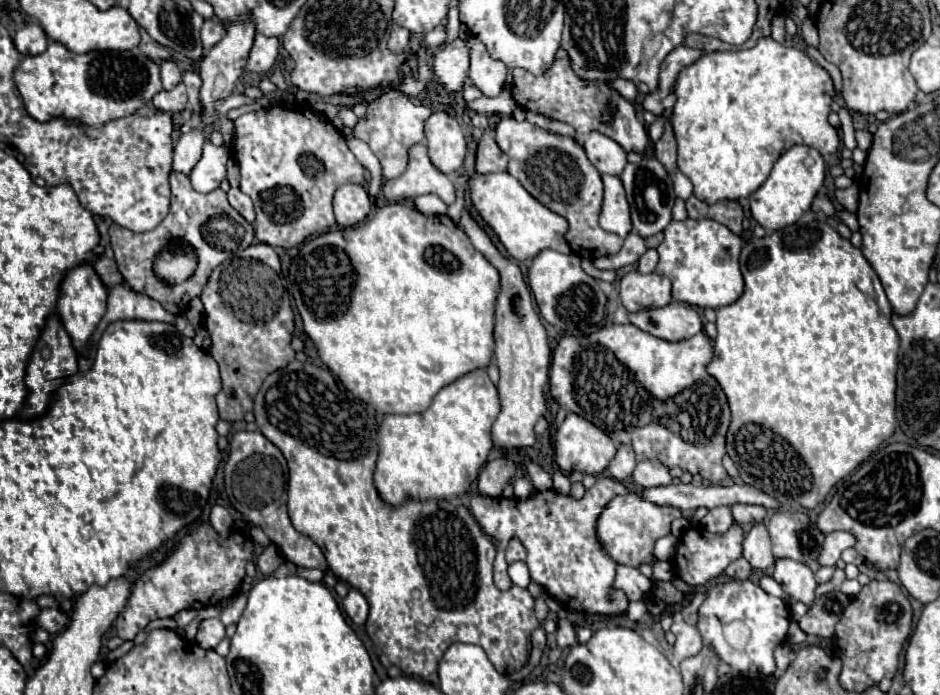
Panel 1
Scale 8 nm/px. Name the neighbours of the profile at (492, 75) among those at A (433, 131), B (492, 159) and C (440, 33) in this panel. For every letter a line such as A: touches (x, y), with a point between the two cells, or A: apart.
A: apart
B: apart
C: apart

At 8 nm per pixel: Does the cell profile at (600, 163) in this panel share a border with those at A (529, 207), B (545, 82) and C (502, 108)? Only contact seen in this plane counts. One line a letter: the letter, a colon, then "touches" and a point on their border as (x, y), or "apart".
A: apart
B: touches (609, 138)
C: apart

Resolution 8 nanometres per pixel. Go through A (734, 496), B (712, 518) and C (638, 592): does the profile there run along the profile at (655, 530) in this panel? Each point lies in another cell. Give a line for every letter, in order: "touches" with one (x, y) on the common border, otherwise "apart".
A: touches (658, 504)
B: apart
C: touches (627, 565)

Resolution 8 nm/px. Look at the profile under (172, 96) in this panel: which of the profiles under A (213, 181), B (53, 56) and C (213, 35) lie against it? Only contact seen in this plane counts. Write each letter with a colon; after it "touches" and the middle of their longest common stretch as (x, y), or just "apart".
A: apart
B: touches (153, 96)
C: apart

